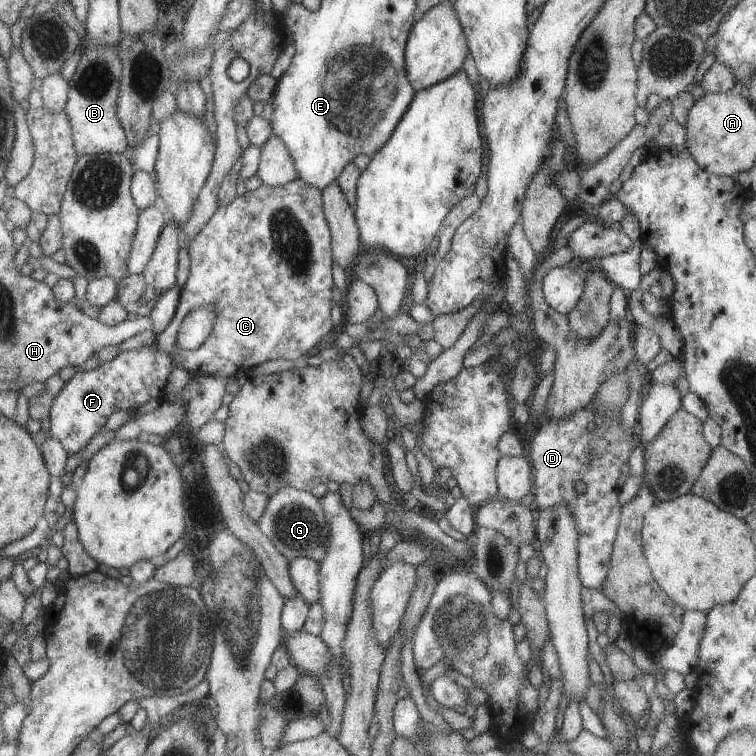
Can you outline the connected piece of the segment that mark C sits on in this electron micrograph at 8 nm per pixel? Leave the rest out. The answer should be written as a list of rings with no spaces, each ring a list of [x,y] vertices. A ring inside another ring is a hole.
[[[294,180],[290,184],[278,186],[278,188],[270,188],[261,185],[257,190],[247,191],[243,196],[236,196],[227,206],[219,206],[216,213],[210,218],[210,221],[198,232],[196,238],[190,242],[189,254],[191,259],[190,276],[188,282],[184,284],[180,294],[180,301],[172,321],[158,336],[156,336],[156,344],[162,352],[168,352],[174,360],[174,366],[186,370],[190,375],[202,376],[239,376],[244,370],[250,370],[260,366],[261,364],[271,360],[292,360],[295,361],[301,356],[306,356],[314,346],[317,346],[330,331],[335,327],[331,316],[332,289],[335,286],[333,281],[333,256],[332,256],[332,238],[328,222],[324,216],[323,210],[323,194],[318,188],[306,184],[304,180]],[[210,304],[212,308],[216,308],[216,322],[214,328],[208,336],[208,340],[197,350],[181,350],[178,348],[177,337],[182,325],[182,320],[198,306]]]

